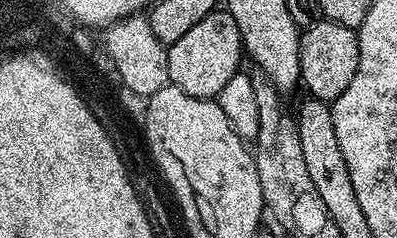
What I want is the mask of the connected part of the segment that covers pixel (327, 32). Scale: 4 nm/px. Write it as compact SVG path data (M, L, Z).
M321 20L307 27L300 35L300 80L305 90L311 97L326 103L335 102L346 88L350 88L350 80L354 80L354 72L358 72L360 59L360 35L351 26L343 26L337 22Z

